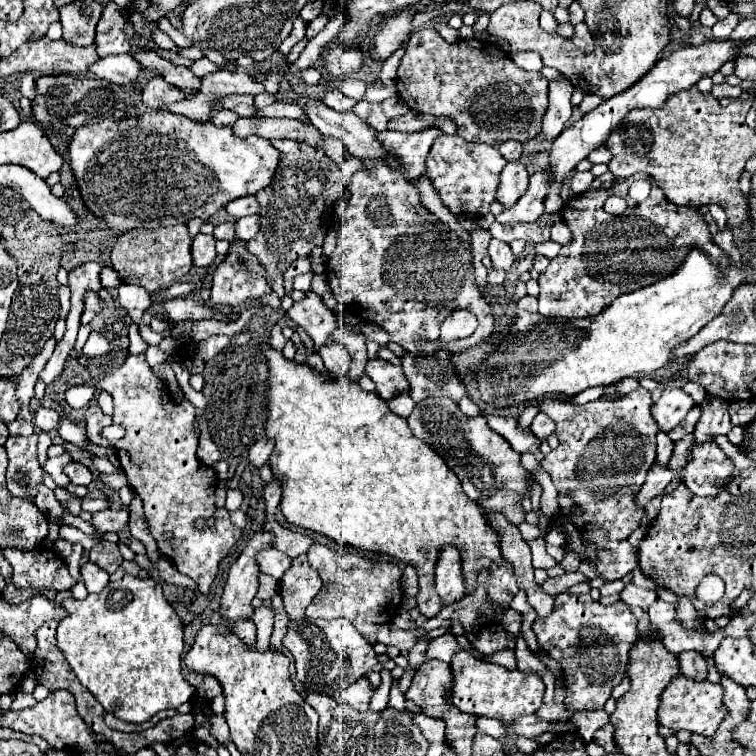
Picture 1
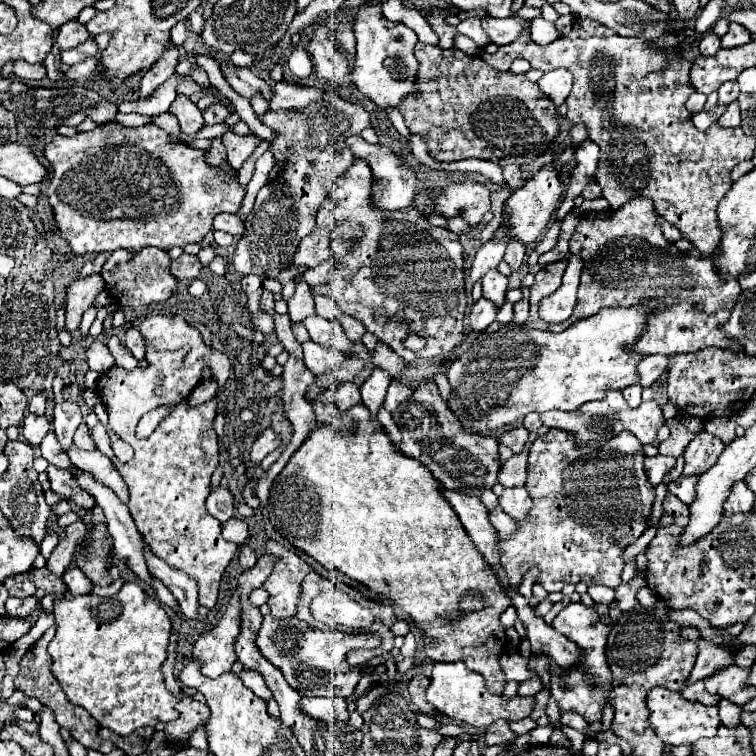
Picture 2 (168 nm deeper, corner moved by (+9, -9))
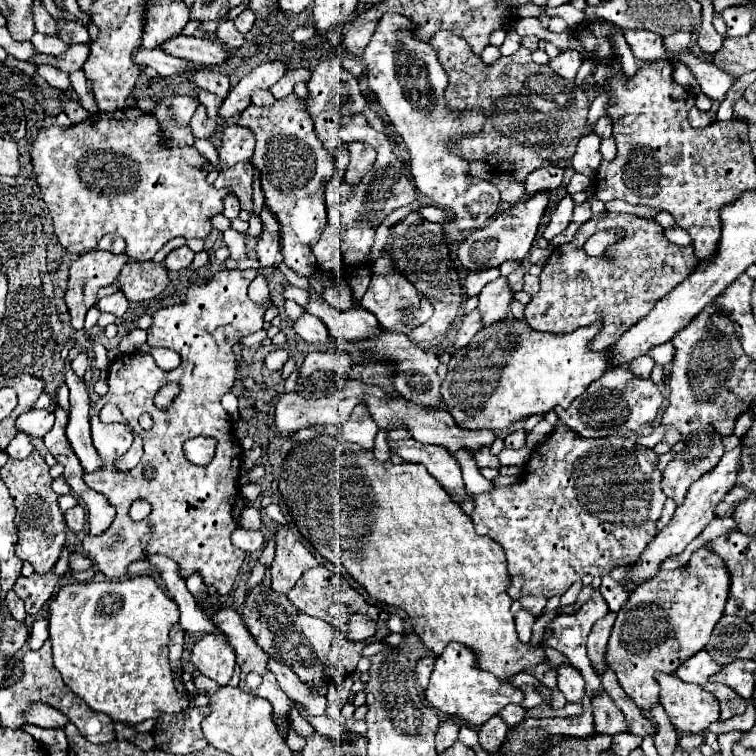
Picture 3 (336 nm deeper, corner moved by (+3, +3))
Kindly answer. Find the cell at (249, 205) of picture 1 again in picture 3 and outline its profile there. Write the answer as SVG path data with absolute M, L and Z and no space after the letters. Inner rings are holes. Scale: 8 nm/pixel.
M228 194L226 198L224 198L224 216L226 218L230 218L230 220L234 220L236 216L238 216L238 212L240 212L240 204L238 204L238 200L236 200L236 196L232 196L232 194Z

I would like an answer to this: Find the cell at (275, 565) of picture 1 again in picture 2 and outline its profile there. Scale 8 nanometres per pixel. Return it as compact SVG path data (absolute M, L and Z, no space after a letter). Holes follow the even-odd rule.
M248 546L242 548L238 560L240 560L240 566L242 566L244 570L252 570L252 568L256 566L256 554L254 554L254 550L250 550Z

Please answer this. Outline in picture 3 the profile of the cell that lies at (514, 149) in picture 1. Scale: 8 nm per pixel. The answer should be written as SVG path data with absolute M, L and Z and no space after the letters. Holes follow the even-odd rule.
M546 166L534 170L526 180L526 192L534 196L536 192L554 192L562 184L564 170L560 166Z

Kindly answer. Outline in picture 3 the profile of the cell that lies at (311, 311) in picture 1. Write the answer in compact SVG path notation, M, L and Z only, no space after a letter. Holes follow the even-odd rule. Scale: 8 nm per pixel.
M294 92L276 100L272 106L248 106L236 124L252 130L256 138L250 164L260 170L264 206L276 216L280 224L284 262L306 278L316 272L312 246L318 242L326 224L324 188L336 172L336 158L318 140L314 120L308 116L304 100Z

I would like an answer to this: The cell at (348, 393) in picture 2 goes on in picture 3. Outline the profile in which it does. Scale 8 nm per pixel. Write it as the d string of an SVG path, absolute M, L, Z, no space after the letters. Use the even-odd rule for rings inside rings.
M358 404L350 414L350 418L344 422L344 426L340 426L340 436L346 442L356 442L364 450L374 450L376 434L378 426L362 404Z

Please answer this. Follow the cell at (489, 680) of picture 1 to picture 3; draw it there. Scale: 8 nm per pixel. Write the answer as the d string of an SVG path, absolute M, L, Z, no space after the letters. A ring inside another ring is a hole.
M456 642L448 644L446 650L438 656L424 696L442 714L466 720L474 726L484 724L488 718L496 716L508 704L520 704L524 698L524 694L508 680L496 678L494 674L476 668L476 654L470 648Z

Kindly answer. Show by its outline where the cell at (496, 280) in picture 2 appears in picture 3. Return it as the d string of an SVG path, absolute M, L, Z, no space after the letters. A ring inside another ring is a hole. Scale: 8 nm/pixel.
M500 276L498 280L486 284L478 296L478 312L482 316L482 324L494 324L506 318L506 310L508 310L508 302L512 298L512 292L508 288L508 280L504 276Z

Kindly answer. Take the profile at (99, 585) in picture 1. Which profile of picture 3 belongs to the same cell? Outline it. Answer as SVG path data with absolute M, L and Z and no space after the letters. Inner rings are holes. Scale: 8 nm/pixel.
M72 552L70 554L70 570L82 572L82 570L88 570L88 568L92 568L92 562L86 554L82 554L82 552Z

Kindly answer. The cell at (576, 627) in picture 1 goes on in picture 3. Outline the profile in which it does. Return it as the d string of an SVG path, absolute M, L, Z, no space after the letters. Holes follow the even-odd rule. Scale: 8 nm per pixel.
M608 694L592 698L594 704L594 726L598 734L620 734L628 730L628 722L624 720L624 714L614 706Z

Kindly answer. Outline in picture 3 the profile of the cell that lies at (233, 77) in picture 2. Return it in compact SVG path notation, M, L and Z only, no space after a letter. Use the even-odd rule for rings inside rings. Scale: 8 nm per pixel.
M174 36L172 40L166 40L164 46L160 48L176 58L194 62L194 66L204 66L204 64L214 66L222 64L228 58L228 52L224 52L222 44L196 36Z

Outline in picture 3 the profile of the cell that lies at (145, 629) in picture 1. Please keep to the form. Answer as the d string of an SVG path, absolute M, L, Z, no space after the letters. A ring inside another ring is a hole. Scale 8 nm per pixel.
M152 576L62 586L58 596L50 602L48 612L54 668L62 674L64 684L92 710L108 714L114 722L140 724L150 718L156 720L162 714L182 712L190 706L188 698L174 688L168 664L168 632L178 622L180 612Z

